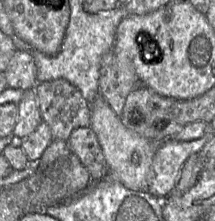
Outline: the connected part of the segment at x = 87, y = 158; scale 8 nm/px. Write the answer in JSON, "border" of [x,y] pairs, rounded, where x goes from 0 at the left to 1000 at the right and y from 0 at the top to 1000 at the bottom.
{"border":[[[423,575],[340,588],[316,629],[326,683],[400,756],[428,819],[479,810],[502,787],[502,751],[451,615]]]}

